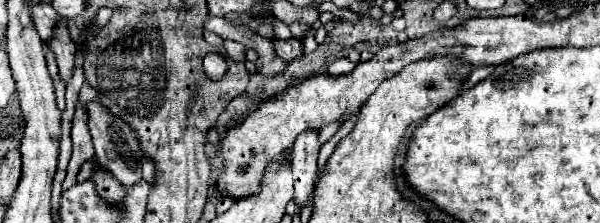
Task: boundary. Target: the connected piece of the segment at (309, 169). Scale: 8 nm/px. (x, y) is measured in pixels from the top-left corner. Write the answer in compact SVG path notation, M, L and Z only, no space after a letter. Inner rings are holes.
M306 129L296 137L292 149L292 171L294 171L294 203L306 205L314 191L314 175L318 169L318 129Z

